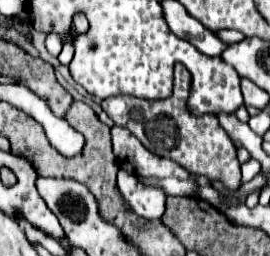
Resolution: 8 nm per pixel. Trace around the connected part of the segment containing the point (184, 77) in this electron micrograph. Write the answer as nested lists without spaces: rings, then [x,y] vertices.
[[[176,64],[176,86],[166,100],[142,100],[136,96],[112,96],[102,100],[104,112],[114,120],[116,126],[128,128],[142,144],[156,156],[170,158],[182,168],[194,174],[204,174],[210,180],[220,180],[230,190],[240,188],[240,162],[236,158],[236,148],[220,126],[216,116],[196,118],[186,108],[186,98],[190,94],[190,72]]]

